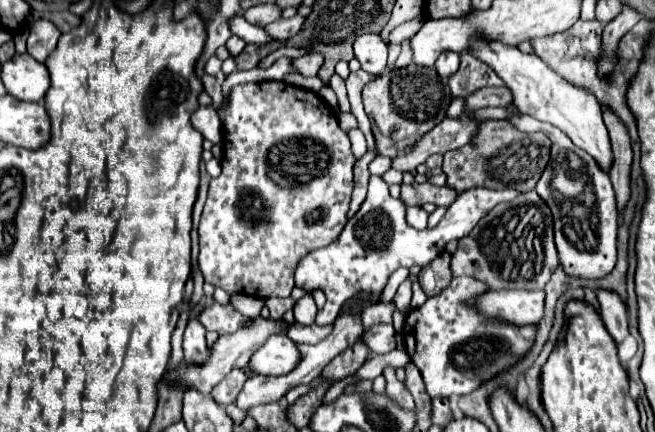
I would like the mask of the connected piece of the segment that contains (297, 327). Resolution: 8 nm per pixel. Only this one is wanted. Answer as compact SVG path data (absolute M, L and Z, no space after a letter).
M293 324L291 330L289 330L289 336L297 342L297 344L317 344L321 340L325 340L325 336L329 336L331 332L331 326L327 328L321 328L317 324L311 324L311 326L303 326L303 324Z

